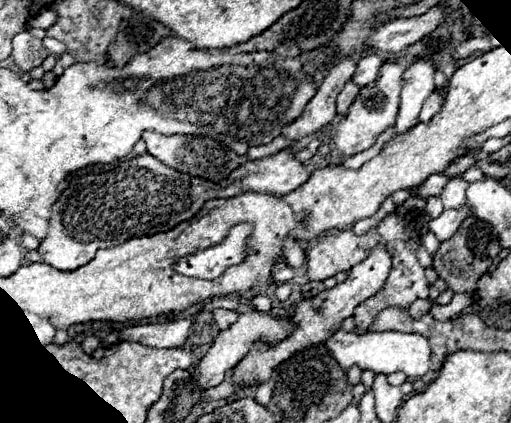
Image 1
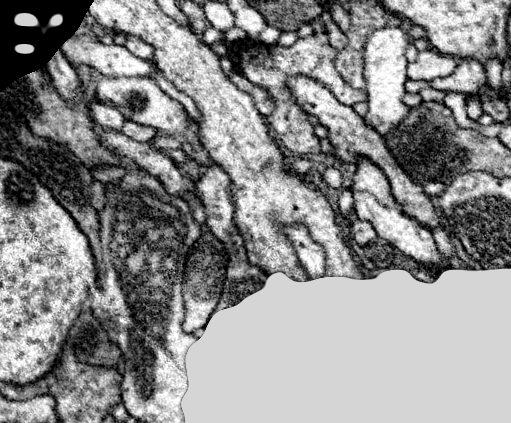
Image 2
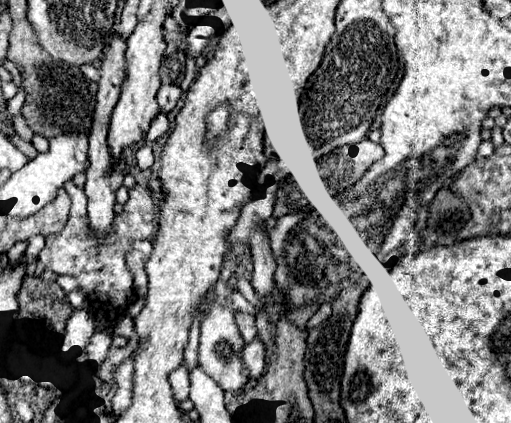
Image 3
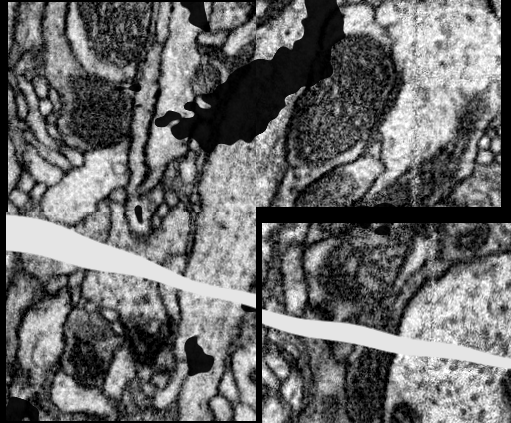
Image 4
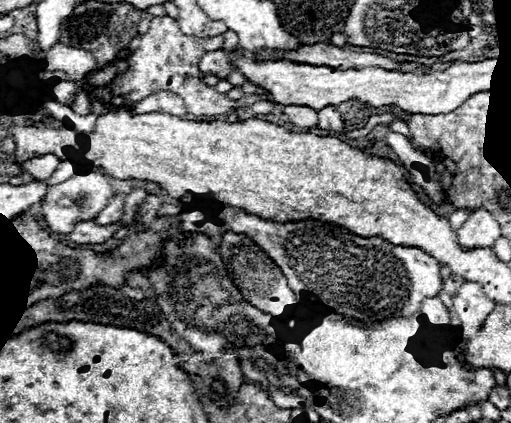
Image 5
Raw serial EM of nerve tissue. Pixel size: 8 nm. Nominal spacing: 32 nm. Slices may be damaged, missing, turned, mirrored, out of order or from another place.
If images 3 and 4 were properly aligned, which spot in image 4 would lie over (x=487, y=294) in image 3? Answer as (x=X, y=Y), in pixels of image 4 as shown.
(x=508, y=319)

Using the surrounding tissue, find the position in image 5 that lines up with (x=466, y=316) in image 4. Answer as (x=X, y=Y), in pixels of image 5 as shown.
(x=152, y=397)

